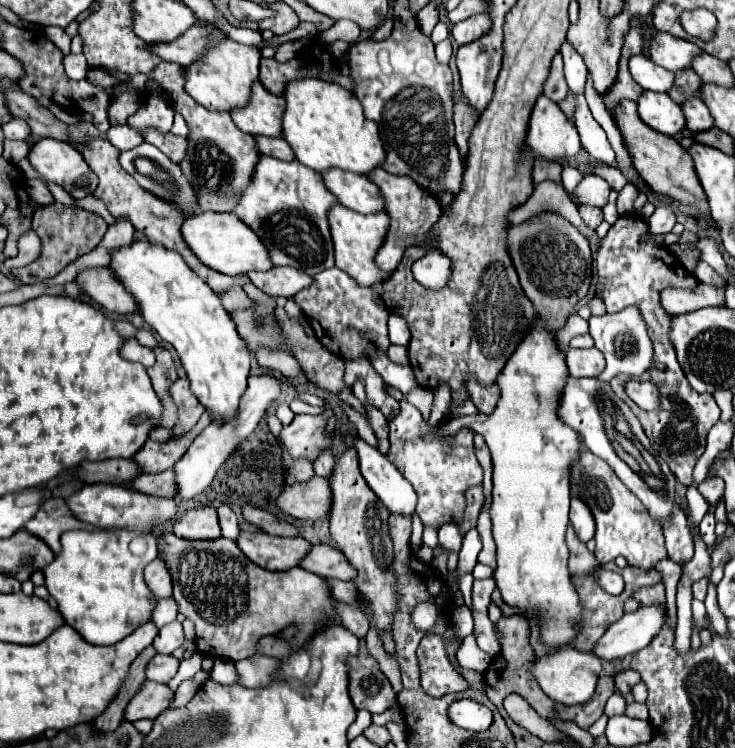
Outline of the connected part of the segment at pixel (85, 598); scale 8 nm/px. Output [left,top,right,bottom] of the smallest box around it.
[42,529,158,645]

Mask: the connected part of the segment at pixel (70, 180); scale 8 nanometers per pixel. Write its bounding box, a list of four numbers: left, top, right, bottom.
[28,139,98,199]

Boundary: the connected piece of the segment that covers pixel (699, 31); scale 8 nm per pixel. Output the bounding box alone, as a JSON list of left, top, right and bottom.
[680,9,716,41]

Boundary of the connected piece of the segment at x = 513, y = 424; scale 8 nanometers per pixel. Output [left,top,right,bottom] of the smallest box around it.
[440,319,602,705]

